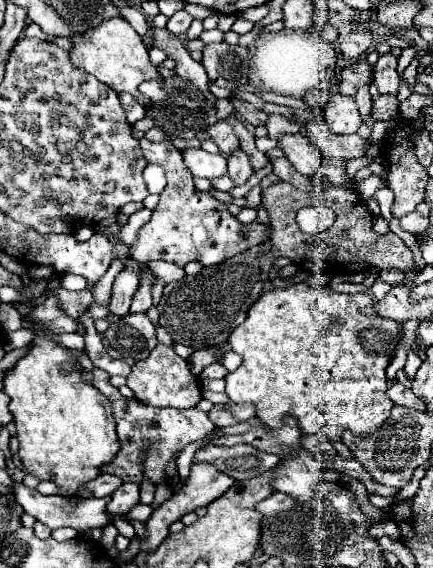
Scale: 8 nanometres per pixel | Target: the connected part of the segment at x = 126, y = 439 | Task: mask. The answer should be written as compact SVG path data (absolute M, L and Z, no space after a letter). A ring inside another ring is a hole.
M94 370L94 386L112 402L114 420L116 420L116 434L120 440L120 450L114 456L114 460L108 466L102 466L102 474L118 476L122 482L136 482L142 484L144 480L150 480L154 486L168 482L166 464L174 460L182 448L188 444L204 438L208 432L212 432L216 426L210 422L206 412L198 408L188 410L176 410L176 408L154 408L148 404L138 402L136 398L124 398L118 388L114 388L108 382L108 374L104 370ZM146 446L146 452L144 452Z

